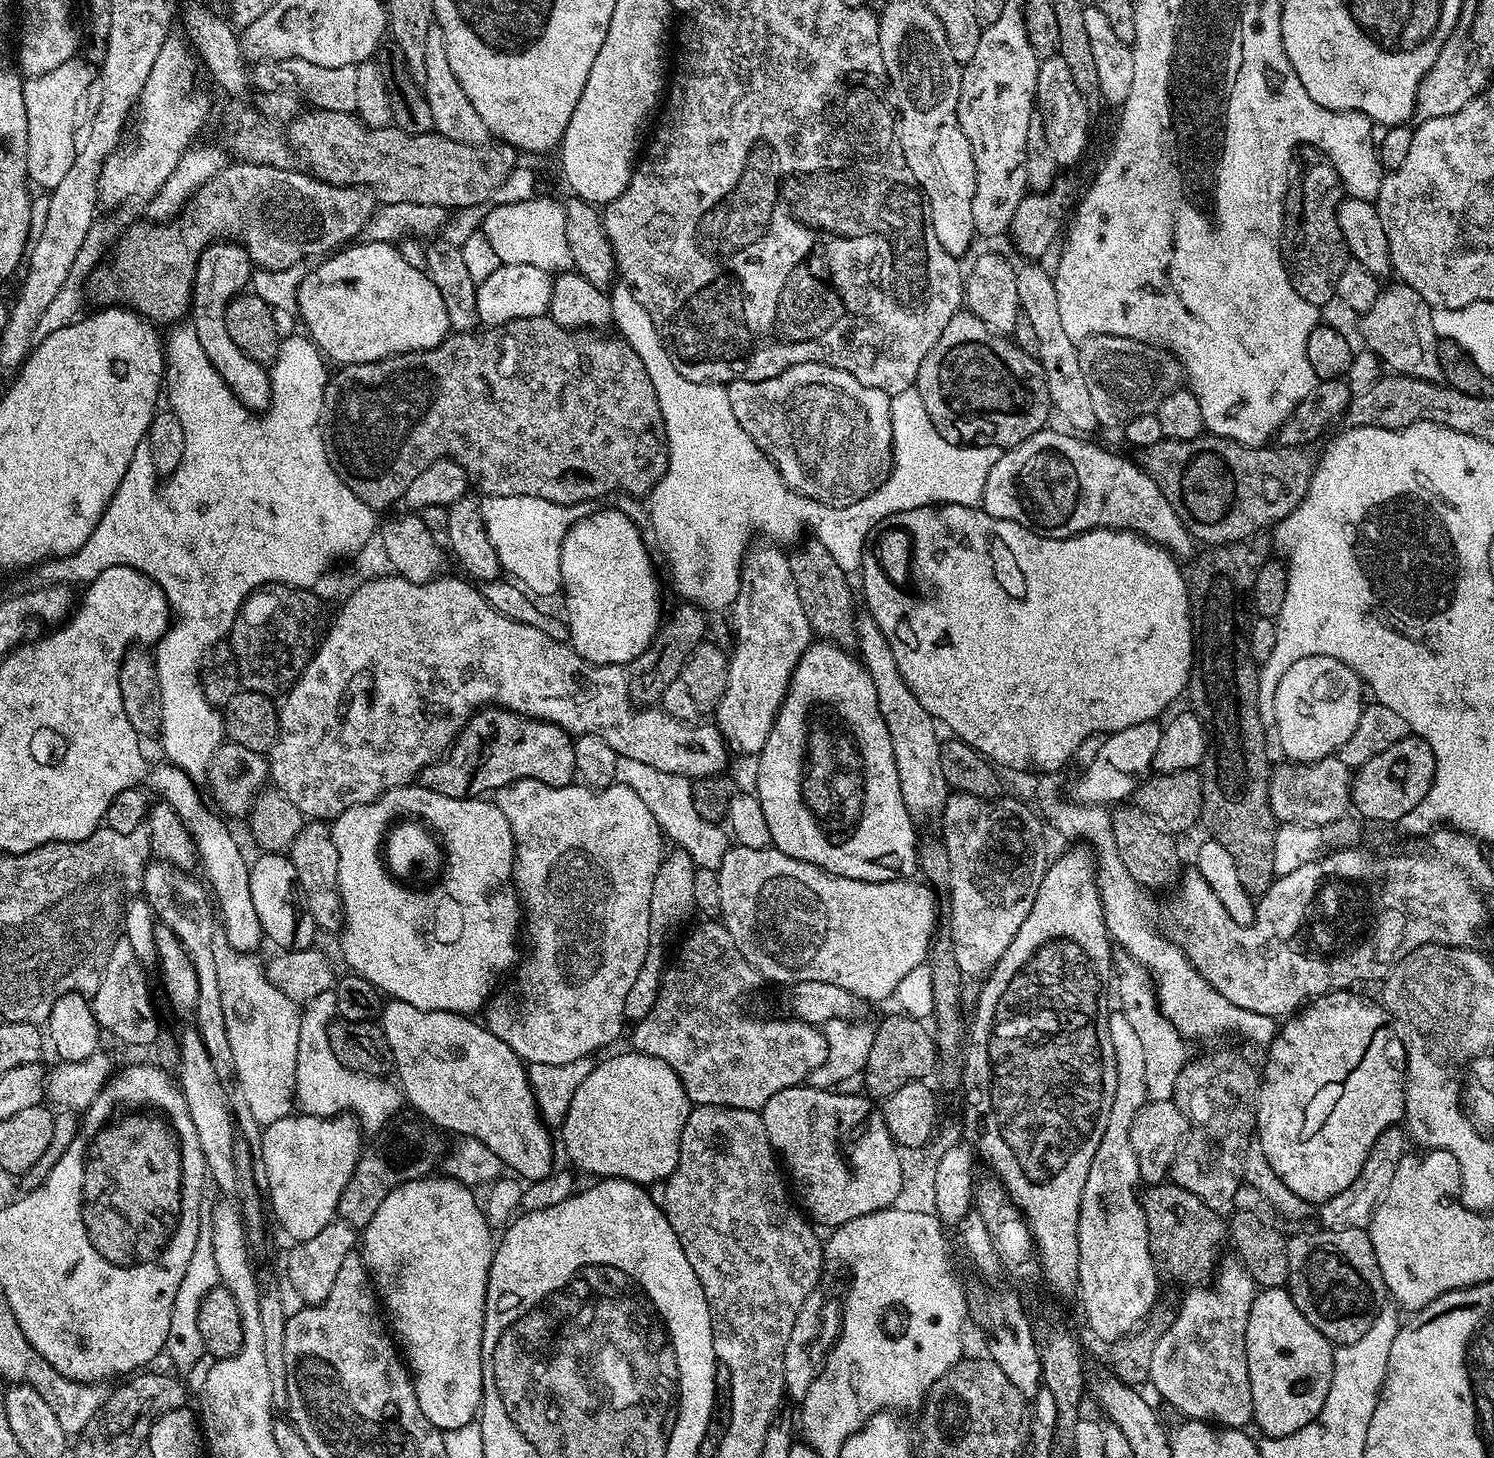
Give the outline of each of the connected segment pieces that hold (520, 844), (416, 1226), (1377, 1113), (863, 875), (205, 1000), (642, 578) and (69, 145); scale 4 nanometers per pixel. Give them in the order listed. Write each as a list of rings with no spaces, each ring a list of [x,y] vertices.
[[[515,780],[505,788],[496,789],[494,803],[498,806],[498,810],[502,810],[502,814],[506,814],[506,822],[510,822],[514,845],[512,883],[516,885],[516,894],[520,898],[522,916],[526,921],[526,936],[528,932],[528,944],[532,947],[532,953],[529,954],[525,964],[523,961],[515,969],[516,981],[509,988],[501,987],[492,999],[487,1001],[482,1012],[482,1020],[495,1036],[502,1038],[502,1042],[506,1042],[510,1050],[514,1050],[514,1054],[520,1056],[525,1065],[562,1066],[566,1062],[574,1062],[583,1056],[596,1054],[599,1048],[614,1043],[620,1036],[620,1024],[625,1023],[623,1006],[626,994],[629,993],[634,978],[638,976],[638,970],[642,970],[642,962],[647,954],[650,938],[650,892],[660,862],[666,855],[666,847],[664,848],[666,840],[654,814],[650,814],[650,806],[646,806],[646,802],[642,802],[642,798],[638,798],[638,794],[630,790],[630,786],[619,782],[609,788],[593,790],[580,782],[573,782],[565,788],[555,788],[537,780]]]
[[[444,1174],[405,1180],[386,1194],[382,1206],[378,1206],[374,1218],[370,1218],[362,1230],[364,1266],[390,1317],[391,1331],[406,1357],[410,1379],[416,1386],[418,1406],[422,1406],[422,1414],[426,1414],[432,1425],[443,1433],[473,1423],[484,1403],[482,1326],[494,1232],[488,1226],[481,1201],[476,1201],[472,1192],[475,1191],[469,1185],[459,1184]]]
[[[1337,990],[1327,992],[1324,996],[1317,996],[1307,1006],[1299,1009],[1295,1014],[1289,1015],[1279,1025],[1270,1044],[1267,1045],[1268,1061],[1263,1061],[1264,1078],[1262,1080],[1260,1108],[1257,1110],[1256,1129],[1262,1134],[1266,1141],[1266,1150],[1268,1151],[1268,1169],[1278,1174],[1298,1198],[1307,1200],[1313,1206],[1319,1206],[1324,1201],[1342,1194],[1358,1178],[1359,1171],[1362,1170],[1363,1163],[1366,1162],[1366,1156],[1370,1152],[1371,1146],[1375,1140],[1388,1127],[1399,1125],[1404,1118],[1404,1081],[1405,1073],[1388,1057],[1388,1047],[1394,1044],[1394,1021],[1388,1015],[1388,1009],[1383,1003],[1372,1000],[1363,1000],[1360,996],[1355,996],[1352,990]]]
[[[813,642],[809,644],[806,651],[802,654],[802,658],[798,662],[798,666],[792,675],[792,683],[788,686],[788,695],[785,696],[782,706],[776,715],[774,726],[770,730],[770,734],[764,743],[764,749],[758,754],[760,760],[756,764],[756,788],[754,787],[754,795],[760,799],[762,806],[762,814],[766,814],[766,826],[770,826],[770,838],[772,839],[771,847],[776,848],[782,854],[790,854],[790,858],[798,858],[810,862],[814,866],[818,866],[822,870],[829,872],[831,876],[841,876],[842,878],[854,878],[855,880],[899,880],[908,878],[917,871],[916,854],[918,851],[918,835],[916,836],[917,825],[912,819],[912,815],[906,810],[906,802],[902,802],[902,786],[898,786],[898,766],[894,766],[894,746],[890,746],[890,730],[886,730],[886,722],[882,722],[882,710],[878,710],[878,690],[874,690],[874,678],[870,678],[868,669],[851,651],[845,650],[831,642]]]
[[[153,859],[148,867],[144,869],[142,877],[143,895],[146,897],[149,906],[159,923],[168,924],[170,930],[177,935],[181,946],[188,952],[189,960],[193,964],[194,974],[198,980],[198,1002],[194,1013],[194,1027],[206,1042],[206,1050],[210,1054],[210,1062],[214,1062],[214,1070],[224,1078],[233,1071],[232,1051],[230,1050],[230,1038],[226,1038],[226,1018],[222,1014],[222,994],[218,990],[218,966],[214,962],[214,950],[218,943],[218,920],[214,915],[214,904],[210,899],[210,892],[203,883],[192,877],[191,871],[177,868],[176,865],[165,860]]]
[[[608,508],[605,512],[592,512],[581,515],[580,521],[572,525],[572,529],[566,534],[562,542],[562,593],[564,595],[565,605],[568,608],[570,643],[575,648],[578,655],[583,660],[588,660],[592,664],[619,664],[627,666],[638,654],[642,654],[652,644],[656,636],[656,629],[662,623],[662,612],[660,616],[660,584],[656,581],[656,572],[652,569],[652,560],[648,557],[648,548],[644,545],[644,540],[640,537],[640,532],[636,529],[636,524],[624,512],[619,512],[616,508]]]
[[[70,59],[50,70],[50,74],[30,76],[24,80],[28,131],[26,166],[28,179],[35,187],[37,184],[40,188],[51,190],[58,186],[58,182],[62,182],[70,166],[74,166],[78,137],[89,127],[98,99],[98,68],[95,63],[87,64],[80,59]]]

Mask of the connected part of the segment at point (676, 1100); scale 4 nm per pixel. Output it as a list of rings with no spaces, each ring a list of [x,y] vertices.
[[[635,1050],[627,1051],[628,1052],[620,1052],[617,1056],[612,1056],[609,1060],[602,1061],[601,1064],[599,1061],[599,1063],[592,1067],[590,1074],[586,1074],[586,1078],[582,1081],[582,1086],[578,1086],[578,1090],[574,1090],[574,1098],[570,1102],[568,1113],[562,1125],[562,1133],[564,1132],[564,1148],[568,1151],[569,1158],[572,1159],[573,1166],[571,1165],[571,1167],[573,1169],[581,1168],[586,1175],[592,1176],[588,1178],[603,1178],[605,1180],[622,1178],[623,1180],[629,1180],[630,1182],[643,1186],[653,1186],[652,1184],[656,1183],[659,1185],[661,1182],[667,1181],[672,1171],[678,1166],[682,1130],[690,1118],[694,1105],[692,1099],[686,1094],[686,1090],[678,1078],[678,1074],[669,1064],[662,1062],[662,1058],[647,1056],[645,1052],[638,1052]]]

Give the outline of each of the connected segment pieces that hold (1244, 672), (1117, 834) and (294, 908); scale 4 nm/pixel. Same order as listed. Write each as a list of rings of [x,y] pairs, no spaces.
[[[1257,534],[1251,540],[1239,540],[1233,544],[1218,544],[1204,550],[1200,557],[1197,555],[1191,561],[1192,573],[1187,573],[1186,579],[1188,582],[1188,601],[1192,607],[1192,673],[1188,679],[1186,689],[1187,699],[1192,699],[1190,705],[1191,711],[1200,719],[1200,725],[1204,731],[1204,760],[1199,766],[1200,785],[1202,786],[1202,806],[1200,807],[1200,815],[1202,824],[1209,828],[1211,839],[1216,840],[1222,846],[1226,846],[1226,851],[1229,852],[1230,858],[1234,858],[1234,866],[1238,870],[1238,878],[1242,881],[1242,886],[1254,898],[1260,898],[1267,893],[1267,890],[1274,882],[1276,871],[1274,870],[1274,842],[1276,841],[1276,829],[1278,821],[1275,814],[1270,810],[1270,802],[1268,801],[1268,778],[1270,775],[1270,763],[1268,764],[1268,740],[1266,737],[1266,729],[1262,726],[1262,718],[1258,714],[1258,686],[1260,685],[1260,668],[1252,661],[1252,644],[1248,641],[1248,616],[1250,617],[1250,597],[1252,587],[1258,578],[1258,570],[1262,570],[1262,566],[1268,563],[1270,553],[1268,553],[1268,544],[1270,548],[1270,540],[1267,535]]]
[[[1116,806],[1111,809],[1113,836],[1118,846],[1118,856],[1129,870],[1130,875],[1145,890],[1152,888],[1168,888],[1181,879],[1180,852],[1176,849],[1173,833],[1157,824],[1152,816],[1146,815],[1141,808],[1135,806]]]
[[[265,852],[257,855],[257,860],[251,861],[248,870],[248,881],[250,882],[250,898],[254,898],[254,911],[258,913],[258,922],[262,922],[262,930],[269,941],[273,940],[280,950],[289,952],[301,952],[313,947],[317,943],[318,929],[314,922],[314,914],[304,901],[304,891],[300,889],[298,882],[298,870],[294,870],[291,859],[287,855],[279,852]]]

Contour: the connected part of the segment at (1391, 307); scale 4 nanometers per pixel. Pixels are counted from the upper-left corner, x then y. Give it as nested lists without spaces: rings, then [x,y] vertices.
[[[1395,283],[1389,288],[1385,287],[1378,294],[1374,306],[1370,306],[1370,310],[1359,317],[1363,347],[1373,352],[1380,359],[1381,365],[1388,367],[1389,364],[1393,373],[1439,381],[1442,373],[1440,359],[1436,353],[1438,337],[1434,330],[1433,307],[1409,284]]]

